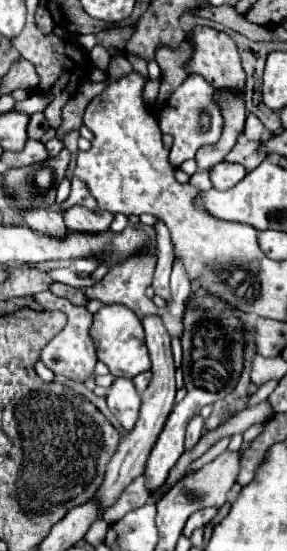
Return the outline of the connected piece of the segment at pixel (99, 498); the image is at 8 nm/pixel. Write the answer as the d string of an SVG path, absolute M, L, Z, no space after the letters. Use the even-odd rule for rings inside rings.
M147 316L141 320L143 328L145 328L145 338L147 338L147 348L149 348L149 356L153 362L153 378L147 386L147 390L141 394L141 412L139 412L139 420L135 424L135 428L125 434L125 438L119 442L119 448L115 452L115 456L111 458L111 462L107 464L107 474L105 480L101 484L101 488L95 494L95 502L99 504L99 512L103 514L107 508L111 508L121 492L137 478L143 474L147 456L153 448L153 442L157 440L159 432L165 426L165 420L169 416L169 412L173 410L175 404L175 364L173 364L173 354L171 354L171 338L167 336L167 330L163 328L163 322L159 316Z

